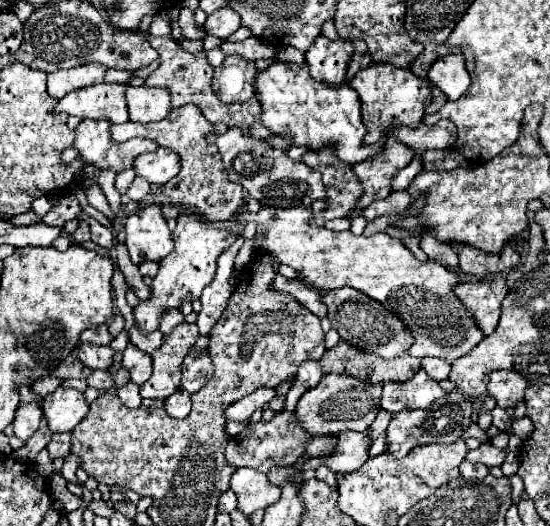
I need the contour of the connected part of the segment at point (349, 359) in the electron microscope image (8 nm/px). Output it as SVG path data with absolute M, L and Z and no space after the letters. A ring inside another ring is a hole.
M340 340L334 348L324 352L320 366L324 374L350 374L362 382L382 384L410 380L420 370L420 360L408 354L398 356L396 360L380 360L378 356L368 356Z

